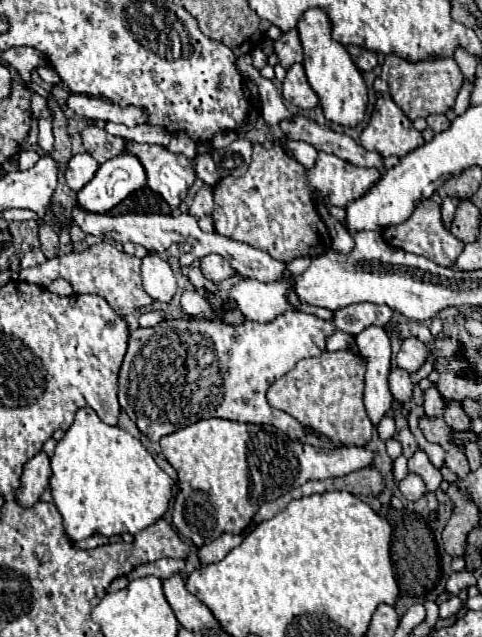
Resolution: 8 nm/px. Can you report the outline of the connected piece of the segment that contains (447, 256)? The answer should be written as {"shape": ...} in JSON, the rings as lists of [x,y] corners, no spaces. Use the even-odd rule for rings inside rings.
{"shape":[[[431,199],[427,201],[421,201],[419,207],[415,209],[415,213],[401,225],[391,225],[383,231],[383,239],[389,243],[389,245],[395,245],[403,251],[411,251],[415,255],[423,255],[431,261],[435,261],[437,265],[441,267],[451,267],[455,265],[455,259],[459,257],[459,253],[463,251],[463,243],[453,237],[449,231],[445,231],[443,223],[441,223],[441,209],[437,203],[433,203]]]}

